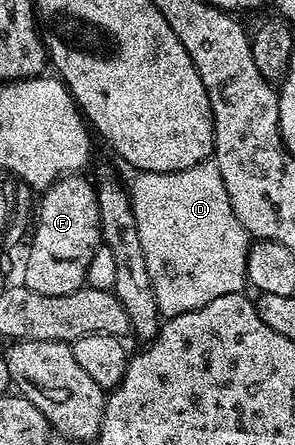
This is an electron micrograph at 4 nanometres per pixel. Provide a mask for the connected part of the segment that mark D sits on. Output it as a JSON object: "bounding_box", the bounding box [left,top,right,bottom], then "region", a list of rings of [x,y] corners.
{"bounding_box":[128,160,252,319],"region":[[[212,160],[196,164],[192,168],[184,168],[180,172],[148,172],[135,173],[135,178],[128,182],[130,203],[136,216],[136,228],[140,228],[140,244],[144,244],[144,260],[148,260],[148,276],[152,276],[152,288],[158,301],[158,309],[163,319],[175,318],[184,312],[192,312],[204,308],[204,304],[216,300],[216,296],[241,294],[247,289],[246,255],[250,253],[252,245],[251,235],[245,233],[236,220],[236,212],[232,212],[232,204],[228,200],[228,192],[222,187],[220,168]]]}

